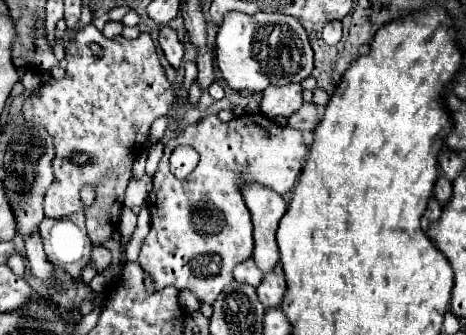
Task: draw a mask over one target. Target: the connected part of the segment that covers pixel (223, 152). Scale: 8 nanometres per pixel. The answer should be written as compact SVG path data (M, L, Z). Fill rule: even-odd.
M244 114L240 118L232 118L230 122L218 120L218 116L208 116L202 118L198 124L182 130L176 138L172 138L166 144L158 170L152 176L152 192L148 196L152 226L138 256L142 270L152 278L154 290L162 290L166 286L174 286L178 290L188 288L198 296L198 300L212 304L216 296L224 290L224 286L228 286L234 280L232 276L234 266L248 260L254 250L251 215L238 188L240 178L260 182L264 186L270 186L272 190L286 194L294 188L296 176L302 172L306 154L308 148L302 142L300 130L280 126L274 120L266 118L264 114ZM180 144L200 146L200 164L184 180L178 180L168 166L172 150Z

